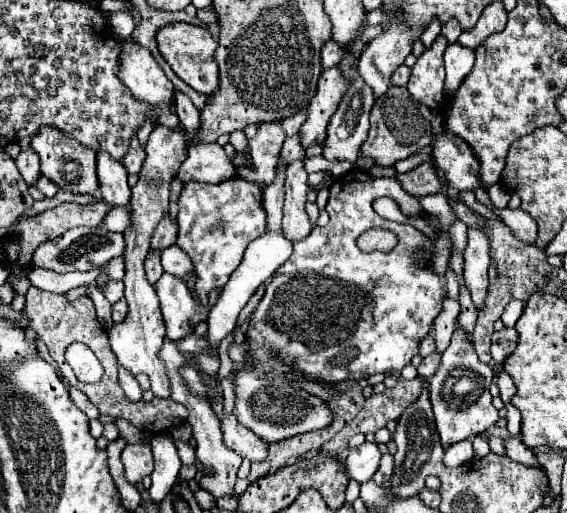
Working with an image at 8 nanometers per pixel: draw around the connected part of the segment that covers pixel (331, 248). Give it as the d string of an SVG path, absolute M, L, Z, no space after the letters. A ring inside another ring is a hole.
M354 167L352 171L348 171L346 175L338 177L338 179L330 185L330 201L328 201L328 205L326 205L326 211L328 211L328 215L330 215L328 225L326 225L326 227L314 227L308 239L302 239L300 243L294 245L292 257L272 275L272 281L266 285L266 293L264 293L262 301L258 303L256 311L252 313L252 319L248 321L246 347L248 347L250 355L256 359L256 363L254 363L254 365L246 365L246 369L240 371L240 373L236 375L236 379L234 379L234 385L236 385L236 409L234 409L234 413L238 415L238 419L240 419L242 425L246 425L250 431L254 431L260 439L266 439L268 443L270 443L270 441L274 443L274 441L280 441L280 439L286 439L286 437L292 437L292 435L298 435L298 433L316 431L316 429L322 429L322 427L326 427L326 425L330 423L330 411L328 411L326 403L324 403L322 399L318 399L318 397L308 395L308 393L298 393L296 389L292 389L292 387L288 385L290 379L302 381L302 379L306 377L308 381L340 383L340 381L360 381L360 379L370 377L370 375L374 375L374 373L390 373L392 369L402 369L404 365L410 363L410 359L412 359L414 355L418 355L418 345L420 345L420 341L430 333L430 329L432 329L436 317L438 317L440 311L442 311L442 303L444 303L448 291L446 291L444 277L438 275L438 273L434 271L434 265L432 265L432 259L434 259L434 255L436 255L434 241L432 241L424 231L416 229L412 223L392 223L392 221L386 221L386 219L382 219L380 215L376 215L376 211L372 209L372 203L374 203L374 199L378 199L378 197L392 197L392 199L400 205L400 211L402 211L408 219L424 219L424 209L422 209L420 201L418 201L416 197L408 195L408 193L400 187L400 183L396 183L394 177L392 177L392 179L384 179L384 177L382 177L382 179L376 179L376 177L372 177L370 173L360 171L360 169ZM370 227L384 227L384 229L394 231L394 233L398 235L398 245L396 245L390 253L380 253L380 251L362 253L362 251L356 247L356 239L358 239L364 231L368 231Z

